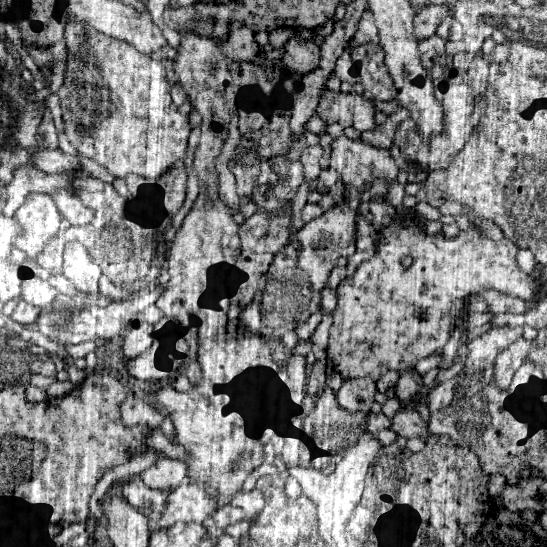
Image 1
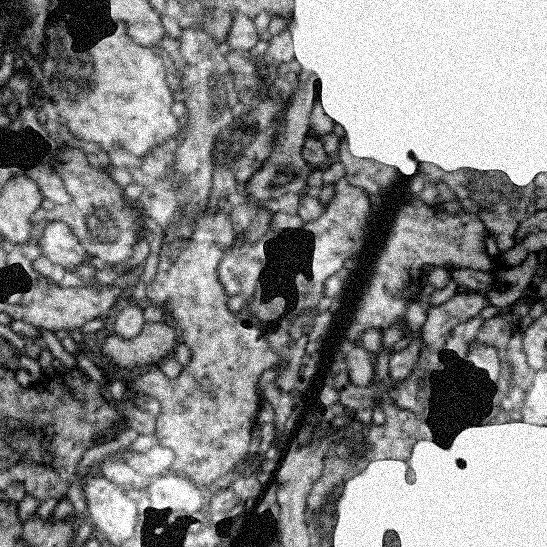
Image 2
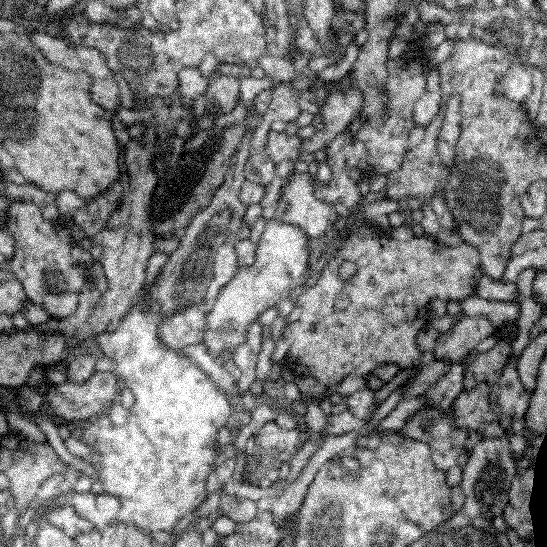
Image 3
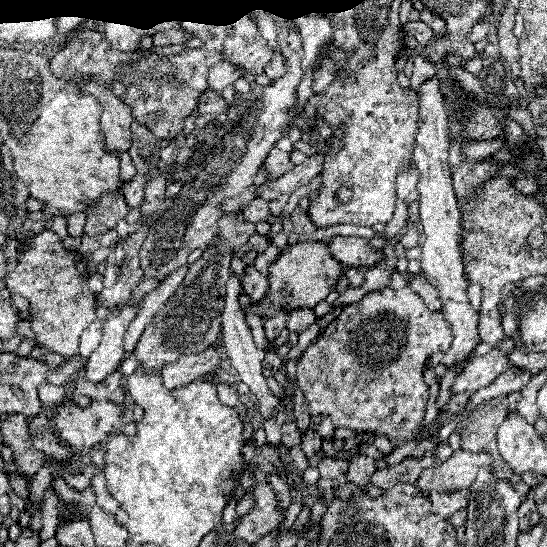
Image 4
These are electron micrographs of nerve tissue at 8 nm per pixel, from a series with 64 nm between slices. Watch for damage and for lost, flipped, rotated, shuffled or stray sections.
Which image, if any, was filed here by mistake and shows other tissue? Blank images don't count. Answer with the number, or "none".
none

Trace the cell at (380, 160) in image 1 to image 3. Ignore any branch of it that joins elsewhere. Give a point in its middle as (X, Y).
(302, 209)

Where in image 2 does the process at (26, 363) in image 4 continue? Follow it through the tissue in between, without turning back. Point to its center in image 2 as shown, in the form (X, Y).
(47, 306)

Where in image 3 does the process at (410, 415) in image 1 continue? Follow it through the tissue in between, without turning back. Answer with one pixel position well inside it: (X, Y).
(339, 423)

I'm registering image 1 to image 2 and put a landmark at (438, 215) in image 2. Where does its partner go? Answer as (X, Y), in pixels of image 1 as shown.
(481, 243)

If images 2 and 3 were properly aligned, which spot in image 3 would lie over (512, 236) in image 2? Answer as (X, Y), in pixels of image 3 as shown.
(504, 258)

